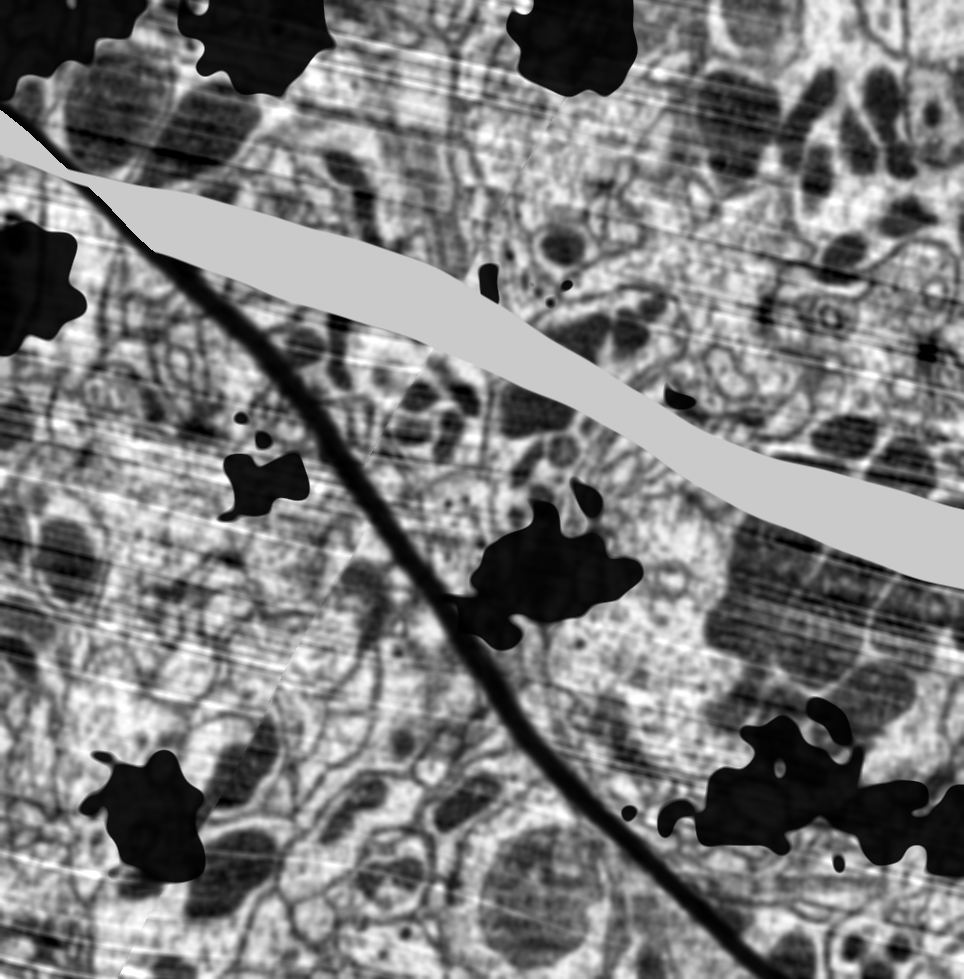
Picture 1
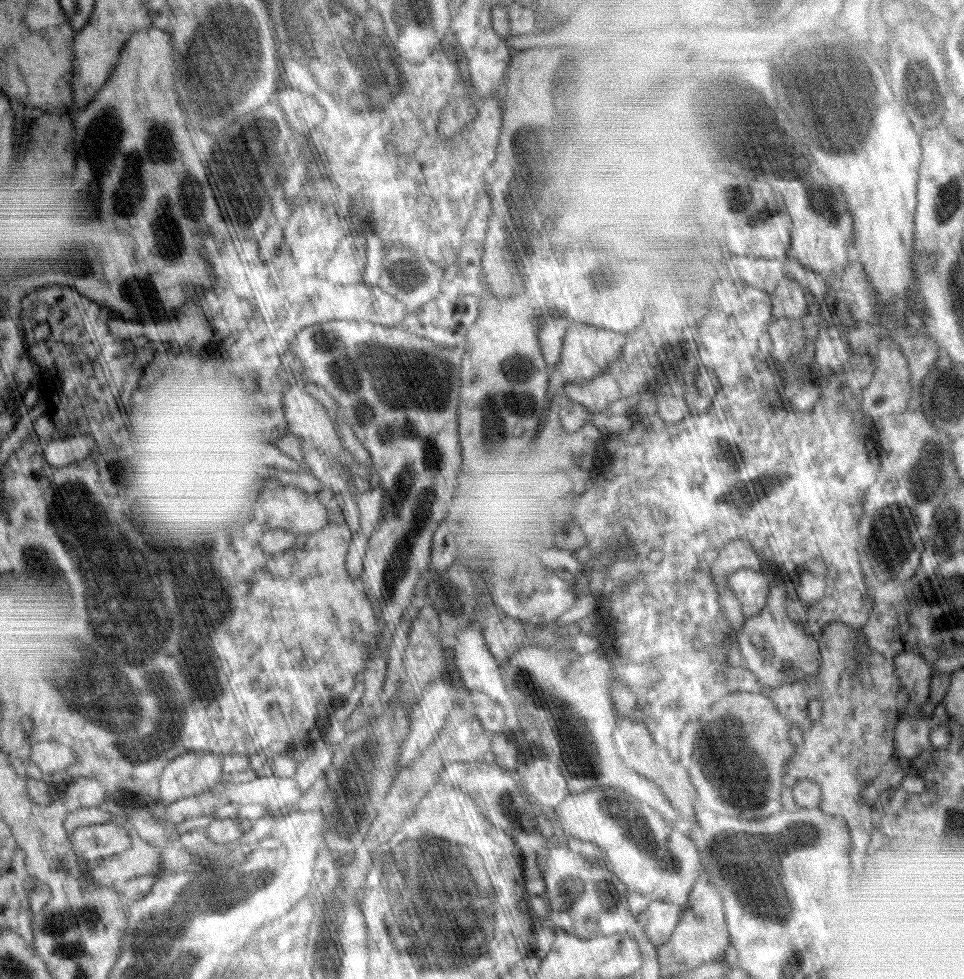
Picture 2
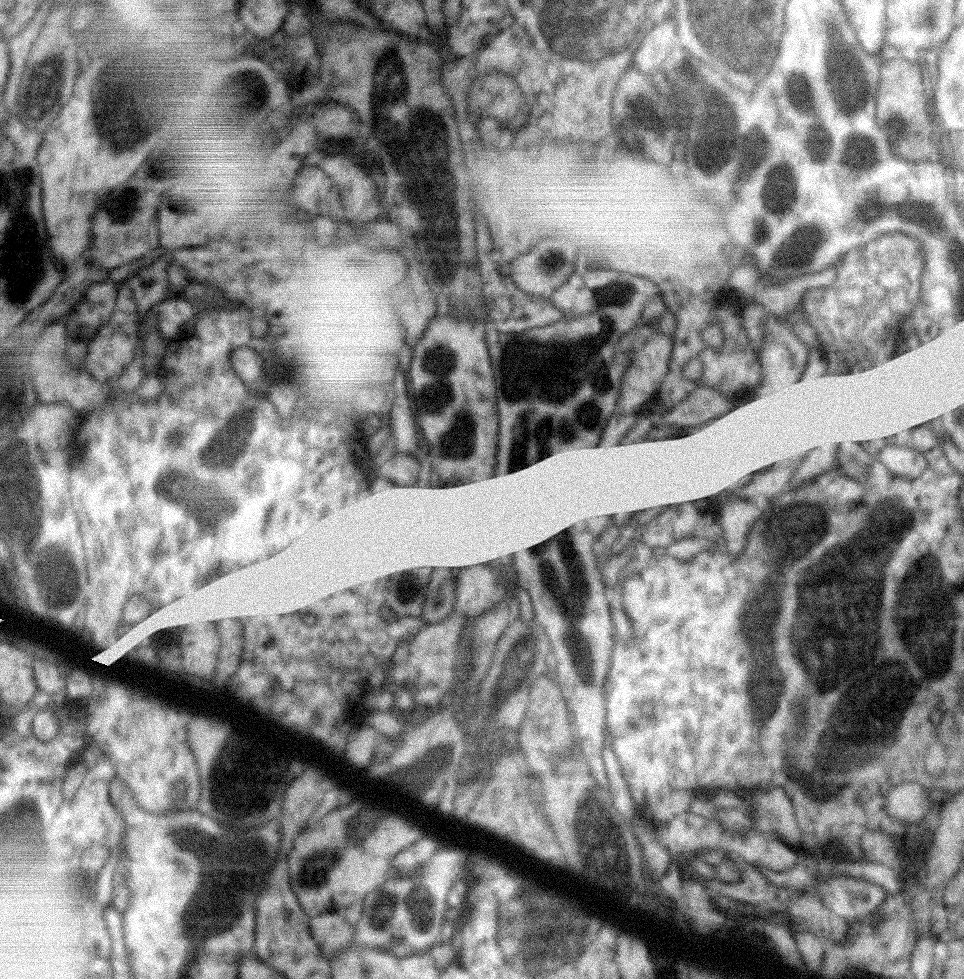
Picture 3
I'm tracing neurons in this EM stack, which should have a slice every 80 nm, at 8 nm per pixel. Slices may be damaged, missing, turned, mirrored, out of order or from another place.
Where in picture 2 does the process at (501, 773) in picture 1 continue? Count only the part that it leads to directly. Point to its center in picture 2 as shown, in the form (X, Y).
(488, 787)

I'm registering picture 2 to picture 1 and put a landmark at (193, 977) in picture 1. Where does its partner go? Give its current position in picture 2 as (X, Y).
(773, 967)

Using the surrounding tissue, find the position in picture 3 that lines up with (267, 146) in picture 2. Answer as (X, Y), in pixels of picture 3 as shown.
(680, 88)

